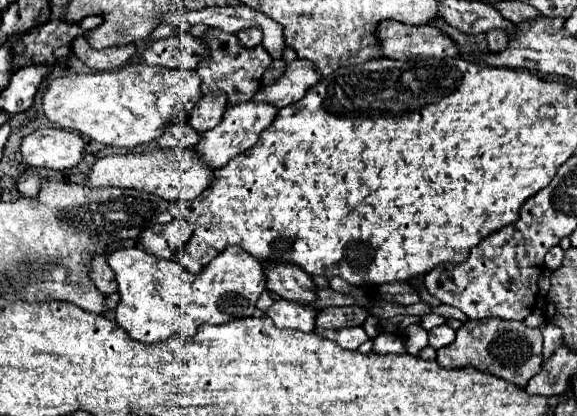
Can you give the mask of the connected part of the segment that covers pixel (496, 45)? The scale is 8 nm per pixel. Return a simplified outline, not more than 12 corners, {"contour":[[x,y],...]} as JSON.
{"contour":[[488,33],[490,51],[500,53],[508,41],[504,33]]}

